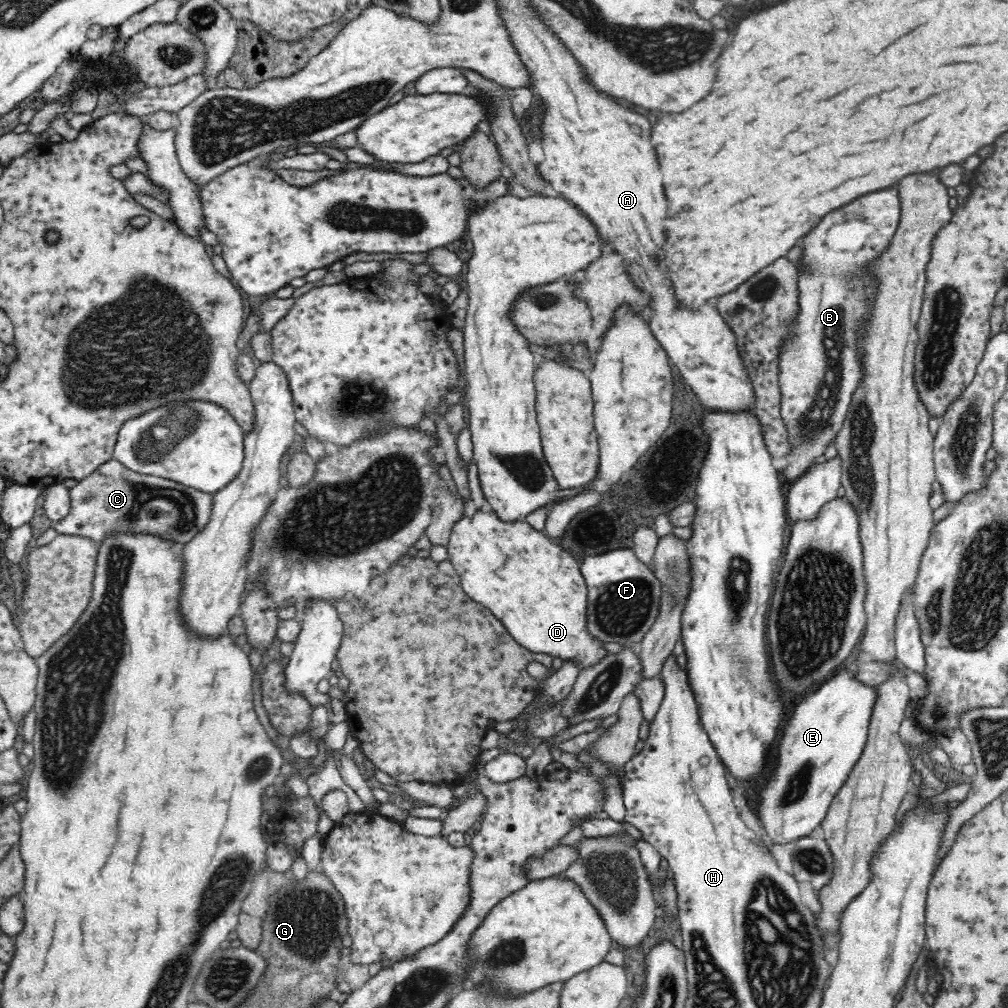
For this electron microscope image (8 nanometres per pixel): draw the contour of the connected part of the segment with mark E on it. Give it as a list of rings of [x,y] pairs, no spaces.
[[[846,670],[830,676],[795,710],[778,742],[776,766],[762,784],[756,812],[764,832],[775,844],[809,836],[826,816],[838,790],[849,778],[866,744],[876,689],[854,679]]]

